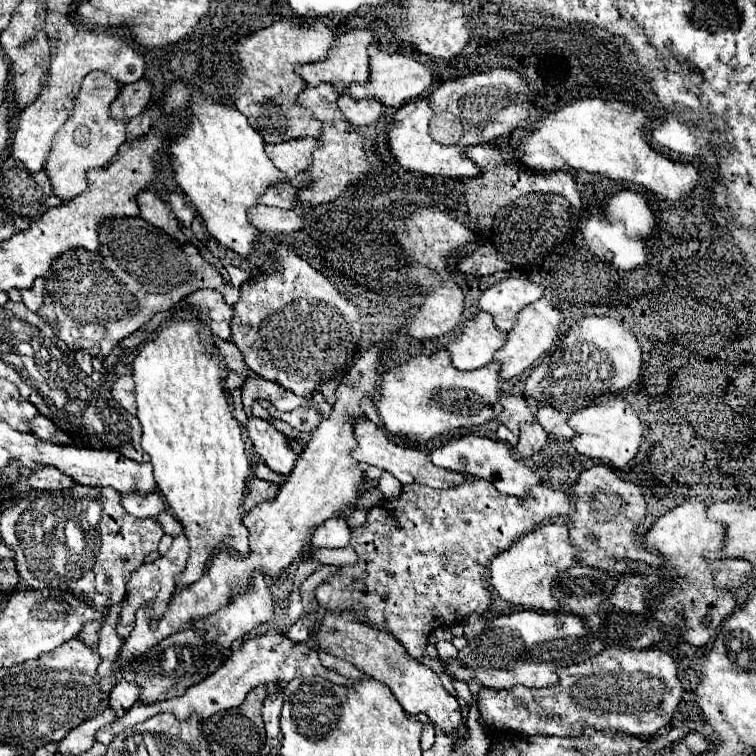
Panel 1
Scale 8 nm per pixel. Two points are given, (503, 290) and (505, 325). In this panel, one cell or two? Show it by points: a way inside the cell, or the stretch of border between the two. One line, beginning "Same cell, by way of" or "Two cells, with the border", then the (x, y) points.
Same cell, by way of (500, 308)

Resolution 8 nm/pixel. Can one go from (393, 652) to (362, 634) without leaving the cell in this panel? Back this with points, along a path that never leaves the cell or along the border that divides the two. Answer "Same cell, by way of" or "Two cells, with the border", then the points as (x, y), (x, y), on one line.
Same cell, by way of (391, 652)

